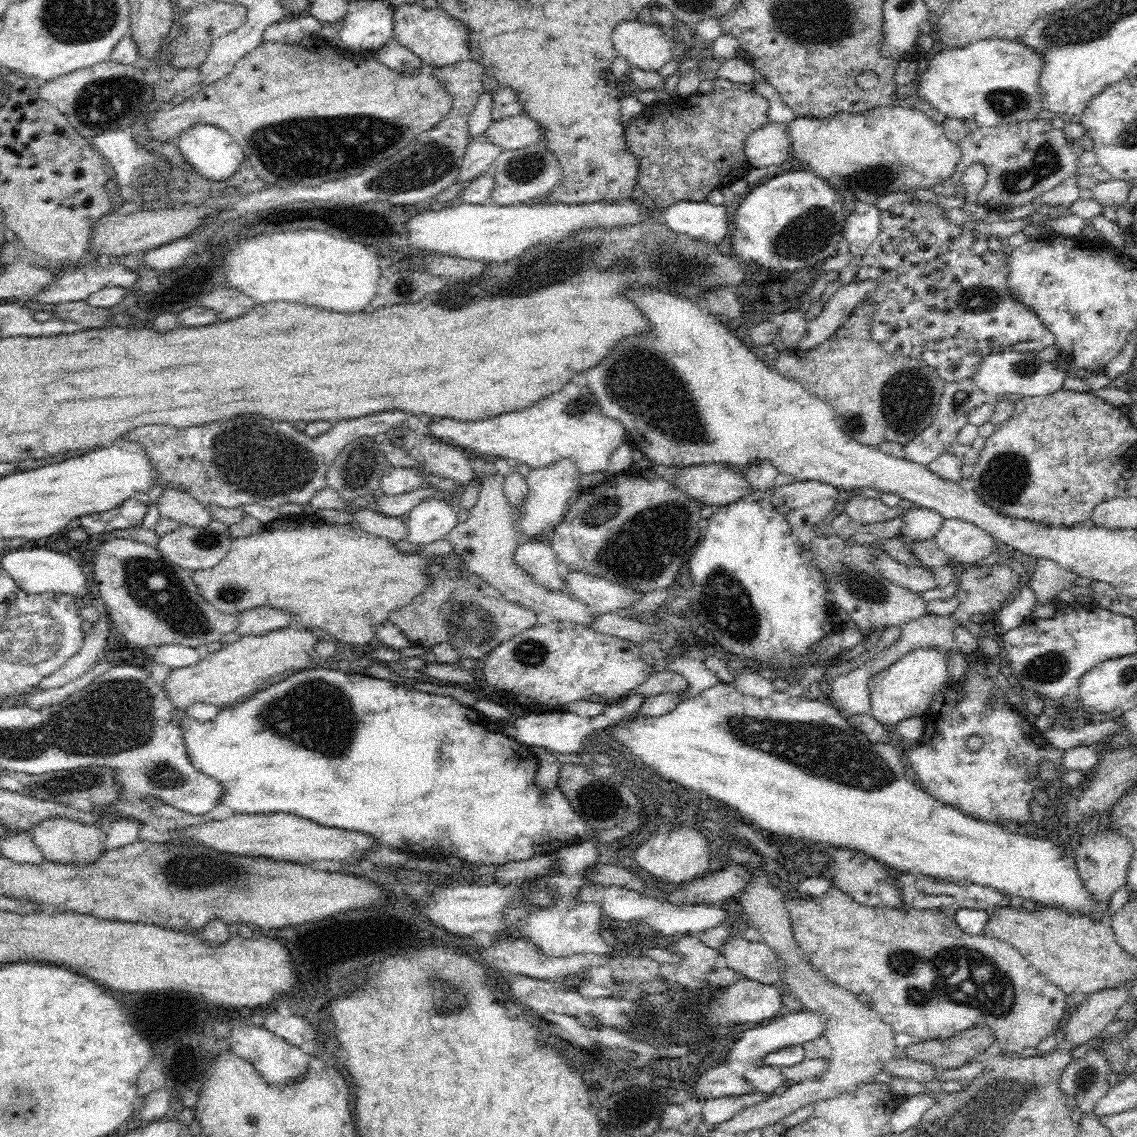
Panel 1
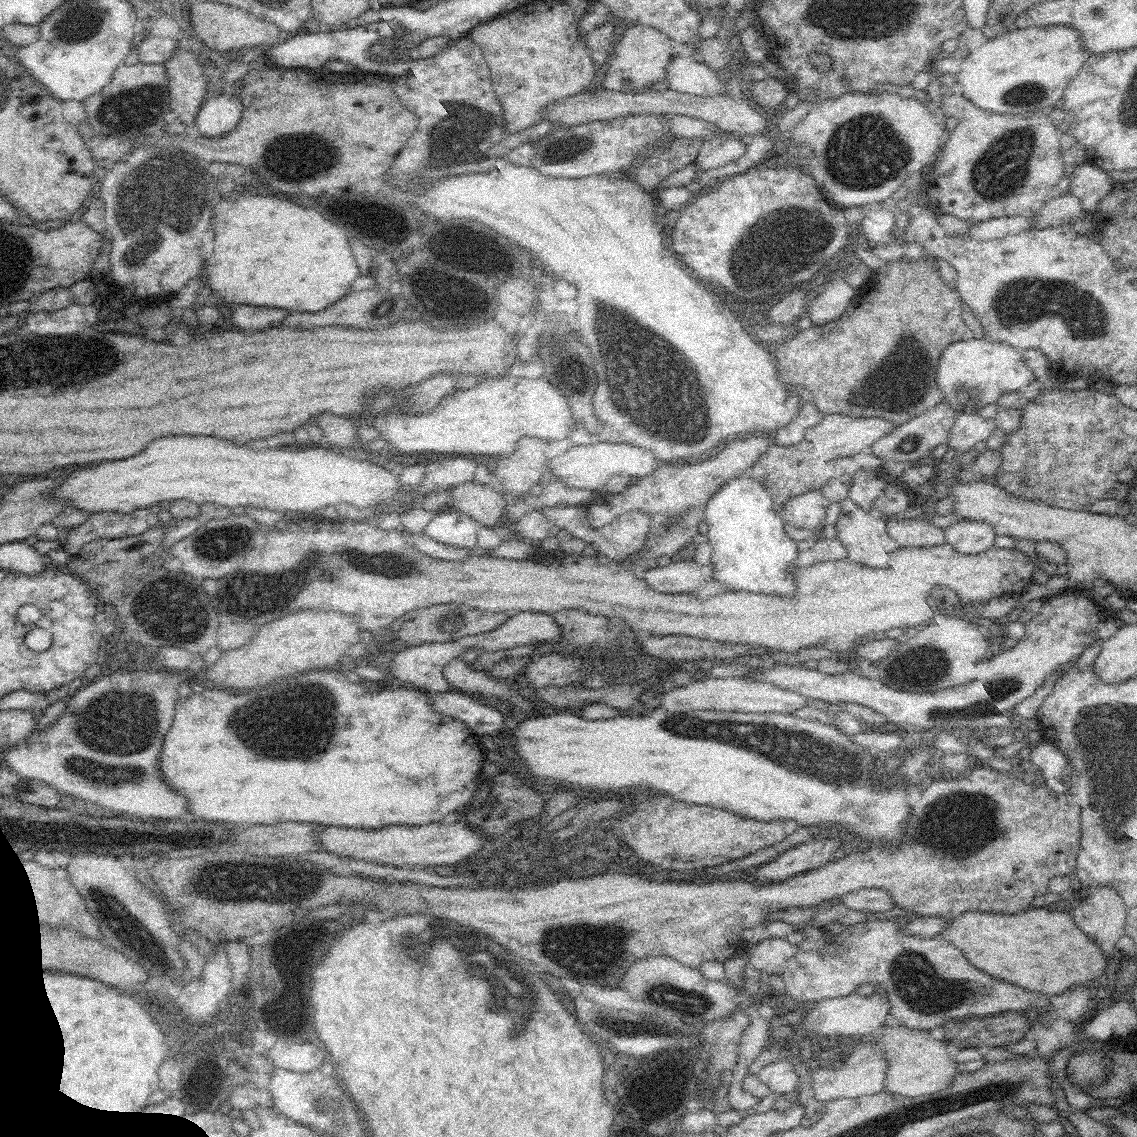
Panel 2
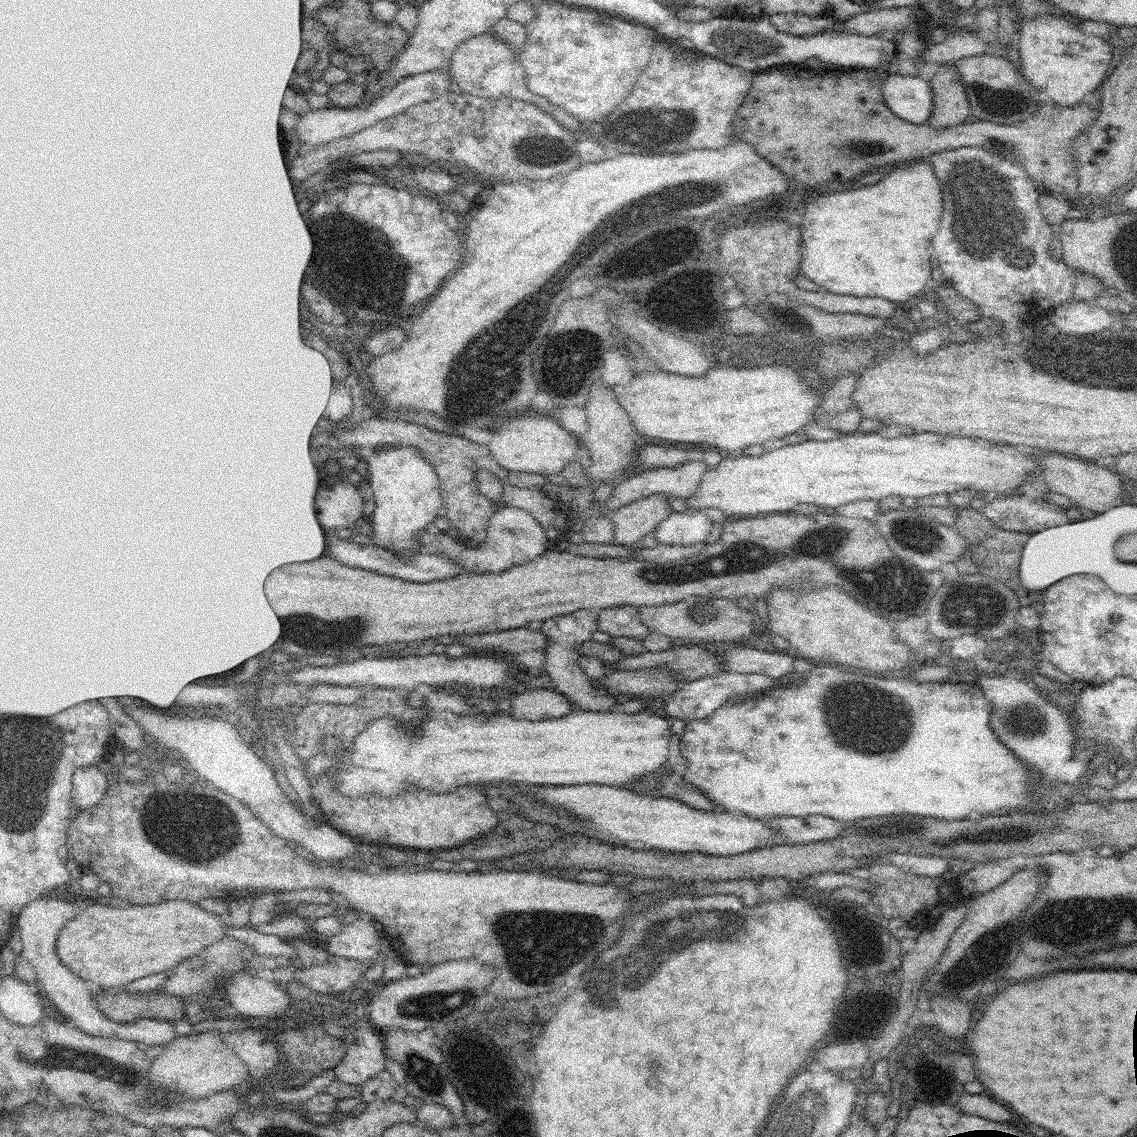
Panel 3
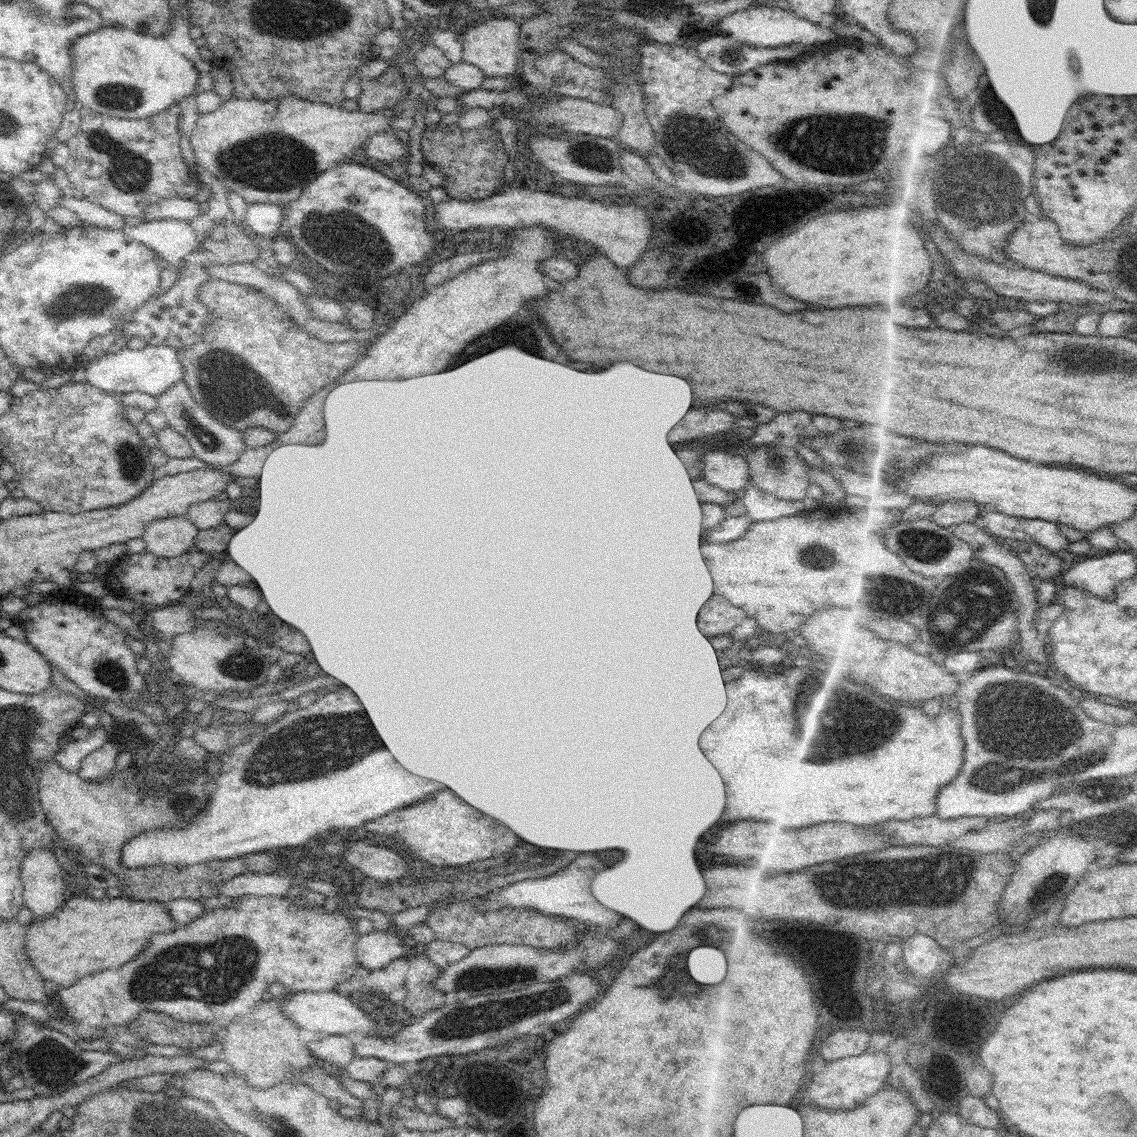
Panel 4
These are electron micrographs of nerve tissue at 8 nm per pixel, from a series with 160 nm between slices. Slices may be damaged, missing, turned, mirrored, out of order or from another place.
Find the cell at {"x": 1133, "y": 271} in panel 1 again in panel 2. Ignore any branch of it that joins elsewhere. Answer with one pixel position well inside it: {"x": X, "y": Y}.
{"x": 1047, "y": 290}

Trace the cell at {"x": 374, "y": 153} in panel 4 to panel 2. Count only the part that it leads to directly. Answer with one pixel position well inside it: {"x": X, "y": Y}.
{"x": 715, "y": 153}

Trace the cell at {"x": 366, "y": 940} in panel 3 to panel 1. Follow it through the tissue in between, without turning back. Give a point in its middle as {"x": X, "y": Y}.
{"x": 755, "y": 962}

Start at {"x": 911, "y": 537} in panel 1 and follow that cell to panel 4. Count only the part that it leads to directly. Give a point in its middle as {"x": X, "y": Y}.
{"x": 209, "y": 515}

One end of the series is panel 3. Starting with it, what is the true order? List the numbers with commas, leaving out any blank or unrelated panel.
3, 2, 4, 1

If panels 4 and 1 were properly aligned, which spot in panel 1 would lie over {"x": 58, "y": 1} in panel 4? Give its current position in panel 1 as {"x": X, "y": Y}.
{"x": 1079, "y": 7}

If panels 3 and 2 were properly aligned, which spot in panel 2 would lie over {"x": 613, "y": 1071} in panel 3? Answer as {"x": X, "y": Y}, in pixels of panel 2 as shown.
{"x": 529, "y": 1077}

